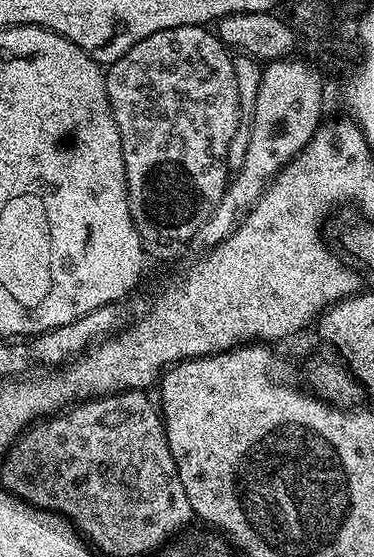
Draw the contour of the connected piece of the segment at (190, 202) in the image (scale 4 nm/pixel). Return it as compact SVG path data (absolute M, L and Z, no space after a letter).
M202 25L151 33L108 64L105 88L123 145L131 217L146 256L169 259L188 248L229 185L227 149L243 127L234 62L229 48Z

